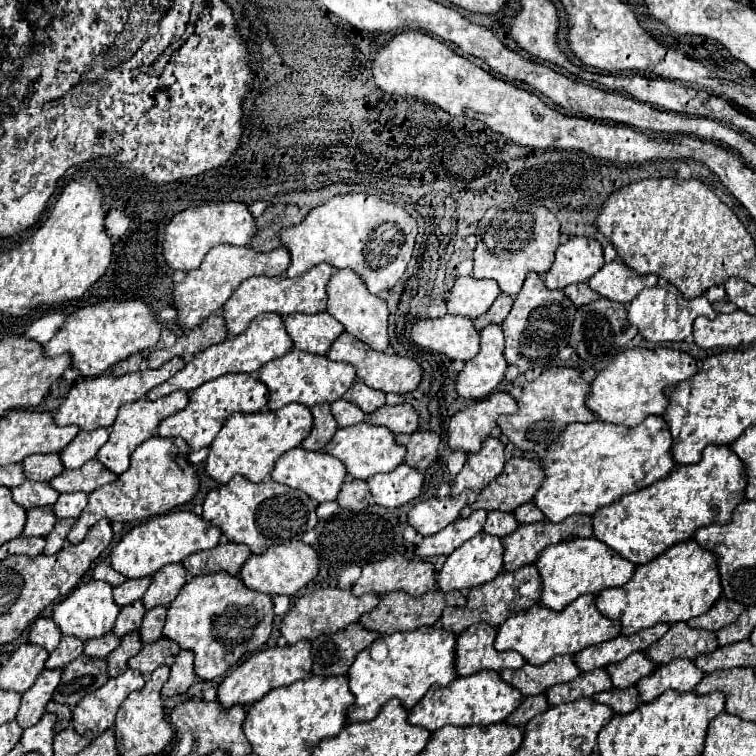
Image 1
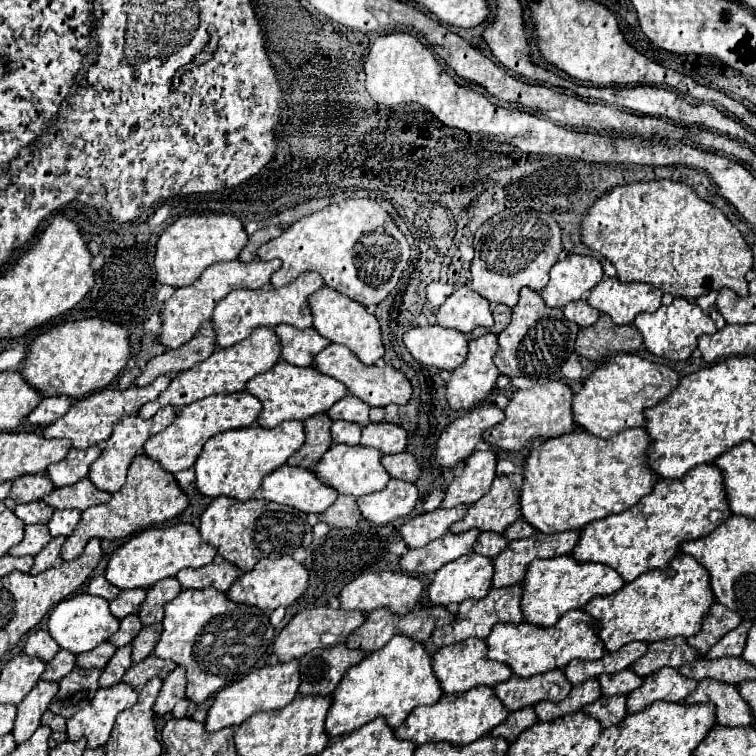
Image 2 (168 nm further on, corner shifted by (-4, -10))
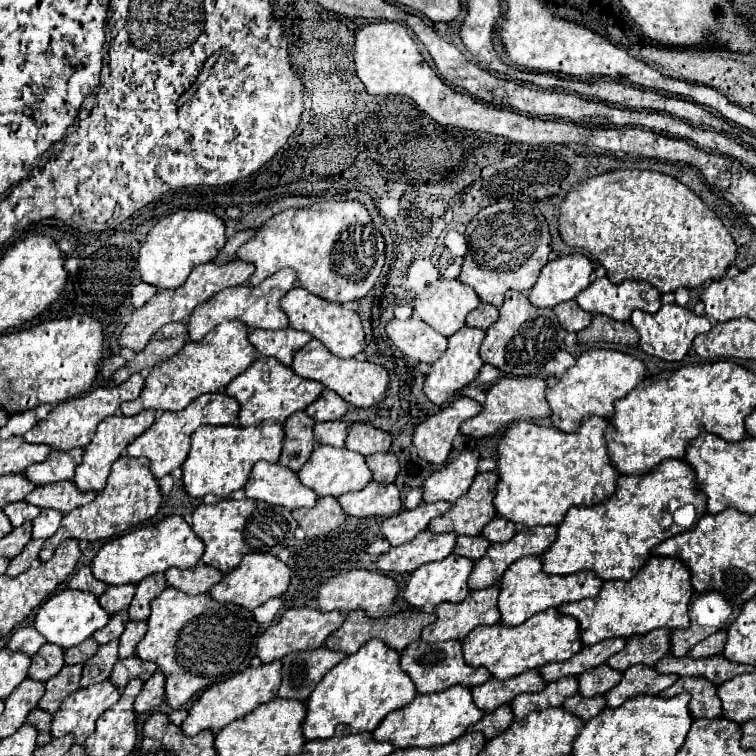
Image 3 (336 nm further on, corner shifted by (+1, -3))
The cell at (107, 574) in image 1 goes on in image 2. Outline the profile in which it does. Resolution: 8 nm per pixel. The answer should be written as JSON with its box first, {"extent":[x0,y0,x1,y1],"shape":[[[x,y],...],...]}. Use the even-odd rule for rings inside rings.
{"extent":[87,575,119,601],"shape":[[[97,575],[97,577],[93,577],[93,579],[89,581],[87,593],[99,595],[99,597],[103,597],[103,599],[107,599],[107,601],[113,601],[113,599],[119,595],[119,589],[117,589],[115,585],[111,585],[105,577]]]}

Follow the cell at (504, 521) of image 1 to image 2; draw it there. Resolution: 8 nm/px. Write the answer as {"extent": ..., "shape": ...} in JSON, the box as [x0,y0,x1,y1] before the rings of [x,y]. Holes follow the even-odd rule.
{"extent":[473,533,507,559],"shape":[[[479,533],[477,541],[473,545],[473,553],[485,555],[485,557],[491,557],[493,559],[505,547],[507,547],[507,539],[501,533]]]}

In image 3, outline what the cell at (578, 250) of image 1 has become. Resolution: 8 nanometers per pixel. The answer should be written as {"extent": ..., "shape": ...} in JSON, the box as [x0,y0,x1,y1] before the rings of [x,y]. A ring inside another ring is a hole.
{"extent":[528,254,594,308],"shape":[[[566,254],[548,262],[528,292],[528,300],[538,308],[554,308],[560,302],[574,300],[588,284],[594,266],[584,254]]]}

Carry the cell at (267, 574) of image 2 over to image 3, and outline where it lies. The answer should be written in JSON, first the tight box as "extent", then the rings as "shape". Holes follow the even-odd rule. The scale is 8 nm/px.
{"extent":[208,554,292,610],"shape":[[[246,554],[238,568],[224,574],[224,578],[208,592],[218,602],[232,602],[238,606],[244,606],[248,610],[254,610],[268,602],[270,598],[282,596],[288,590],[288,584],[292,580],[292,568],[284,564],[280,558],[272,554]]]}

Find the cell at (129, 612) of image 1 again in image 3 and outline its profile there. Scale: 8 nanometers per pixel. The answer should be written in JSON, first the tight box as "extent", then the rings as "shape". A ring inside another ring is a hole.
{"extent":[94,610,128,644],"shape":[[[126,610],[114,614],[114,616],[110,618],[110,622],[108,622],[102,630],[98,630],[98,632],[94,634],[96,642],[98,642],[98,644],[106,644],[106,642],[110,642],[110,640],[120,638],[120,634],[122,634],[124,628],[126,628],[126,624],[128,624],[128,612],[126,612]]]}

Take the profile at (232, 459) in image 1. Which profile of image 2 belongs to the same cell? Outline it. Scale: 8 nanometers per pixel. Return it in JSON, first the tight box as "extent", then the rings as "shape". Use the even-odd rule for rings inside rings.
{"extent":[193,421,305,501],"shape":[[[285,421],[273,429],[263,429],[259,425],[251,425],[247,429],[233,429],[225,433],[213,435],[201,449],[193,469],[195,469],[195,485],[201,495],[207,497],[233,497],[239,501],[253,499],[255,491],[261,487],[261,479],[281,467],[289,455],[301,447],[305,441],[305,429],[301,421]]]}

